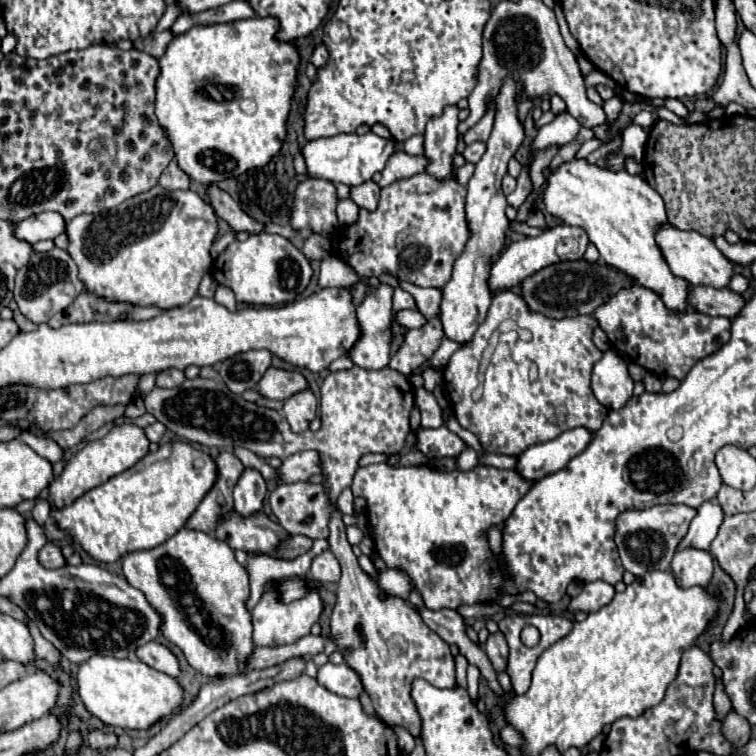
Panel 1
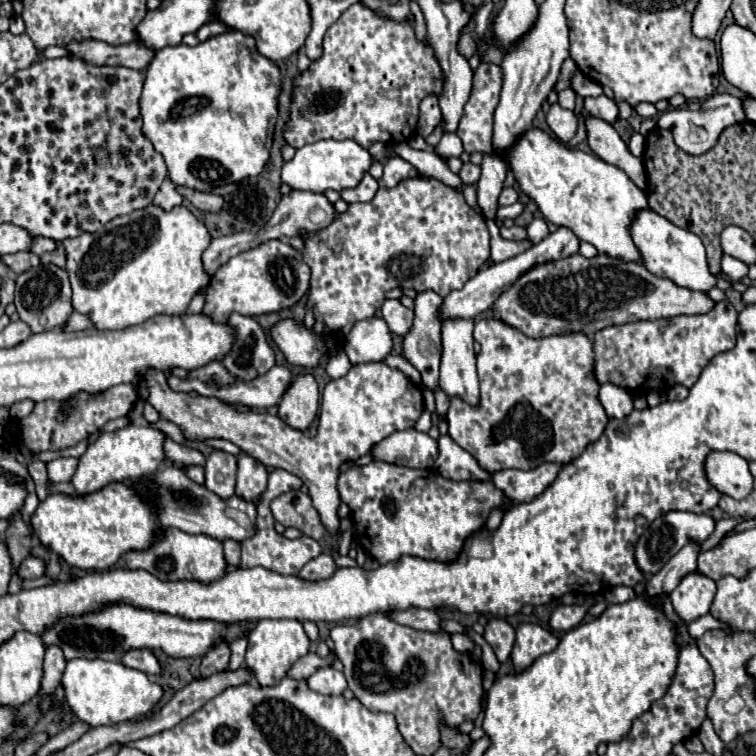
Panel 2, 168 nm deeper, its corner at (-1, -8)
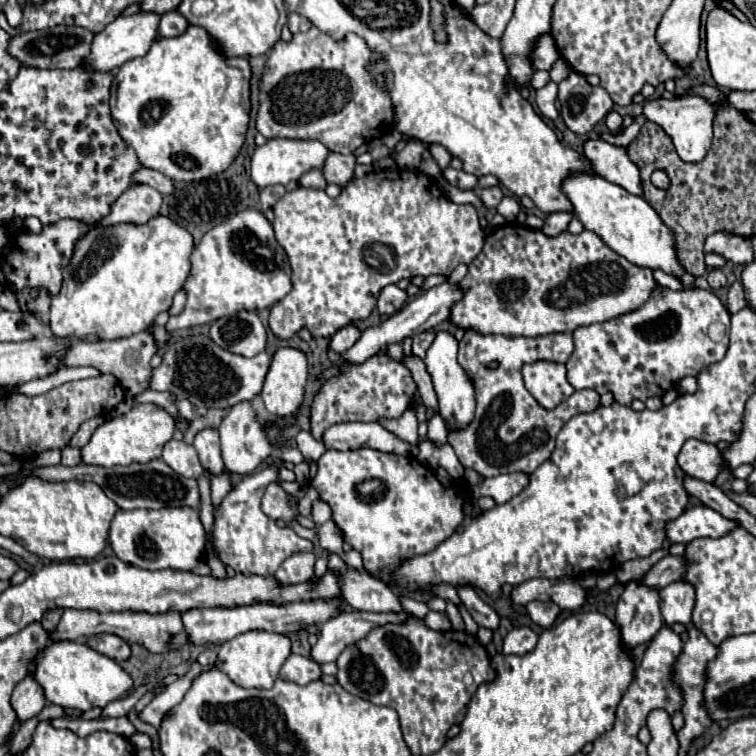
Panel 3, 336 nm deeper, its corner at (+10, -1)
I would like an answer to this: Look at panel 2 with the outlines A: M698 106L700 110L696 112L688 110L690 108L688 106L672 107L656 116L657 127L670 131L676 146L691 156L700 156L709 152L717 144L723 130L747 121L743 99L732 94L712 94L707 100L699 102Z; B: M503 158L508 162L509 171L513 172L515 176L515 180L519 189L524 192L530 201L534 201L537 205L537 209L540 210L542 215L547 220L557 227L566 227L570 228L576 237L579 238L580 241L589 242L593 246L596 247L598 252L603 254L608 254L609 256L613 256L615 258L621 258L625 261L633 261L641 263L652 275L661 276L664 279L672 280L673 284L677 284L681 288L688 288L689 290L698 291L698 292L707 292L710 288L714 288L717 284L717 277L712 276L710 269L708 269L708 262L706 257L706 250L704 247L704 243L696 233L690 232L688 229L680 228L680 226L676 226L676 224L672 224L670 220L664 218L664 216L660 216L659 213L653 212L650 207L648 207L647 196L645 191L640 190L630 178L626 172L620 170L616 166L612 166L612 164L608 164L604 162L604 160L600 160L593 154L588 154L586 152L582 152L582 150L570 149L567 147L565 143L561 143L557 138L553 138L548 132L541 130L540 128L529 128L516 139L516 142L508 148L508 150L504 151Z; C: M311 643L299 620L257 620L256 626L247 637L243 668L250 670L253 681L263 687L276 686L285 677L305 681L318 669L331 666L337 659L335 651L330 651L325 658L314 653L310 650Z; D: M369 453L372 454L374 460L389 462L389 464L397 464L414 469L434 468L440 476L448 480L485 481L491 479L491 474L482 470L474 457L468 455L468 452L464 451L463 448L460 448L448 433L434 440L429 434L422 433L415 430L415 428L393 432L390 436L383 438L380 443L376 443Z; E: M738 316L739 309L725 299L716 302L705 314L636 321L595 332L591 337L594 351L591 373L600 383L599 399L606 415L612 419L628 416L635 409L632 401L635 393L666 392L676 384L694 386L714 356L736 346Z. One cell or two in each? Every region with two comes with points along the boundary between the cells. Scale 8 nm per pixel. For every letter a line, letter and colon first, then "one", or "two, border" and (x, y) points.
A: one
B: two, border (648, 207), (640, 208), (634, 214), (628, 227), (629, 235), (639, 254), (640, 260)
C: two, border (309, 651), (302, 655), (287, 670), (287, 676)
D: two, border (437, 440), (437, 455), (433, 463), (434, 467)
E: two, border (600, 385), (606, 382), (620, 385), (631, 394)

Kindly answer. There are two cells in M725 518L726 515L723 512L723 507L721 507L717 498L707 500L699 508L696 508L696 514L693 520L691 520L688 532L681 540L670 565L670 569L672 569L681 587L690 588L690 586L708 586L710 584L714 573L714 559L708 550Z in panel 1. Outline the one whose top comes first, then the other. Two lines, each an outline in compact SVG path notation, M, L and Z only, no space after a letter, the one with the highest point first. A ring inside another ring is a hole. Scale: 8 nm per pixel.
M717 498L703 502L699 508L696 508L696 514L691 520L688 532L681 540L678 549L693 547L709 550L725 518L723 507Z
M685 547L675 551L670 569L681 587L708 586L714 573L713 561L708 550Z

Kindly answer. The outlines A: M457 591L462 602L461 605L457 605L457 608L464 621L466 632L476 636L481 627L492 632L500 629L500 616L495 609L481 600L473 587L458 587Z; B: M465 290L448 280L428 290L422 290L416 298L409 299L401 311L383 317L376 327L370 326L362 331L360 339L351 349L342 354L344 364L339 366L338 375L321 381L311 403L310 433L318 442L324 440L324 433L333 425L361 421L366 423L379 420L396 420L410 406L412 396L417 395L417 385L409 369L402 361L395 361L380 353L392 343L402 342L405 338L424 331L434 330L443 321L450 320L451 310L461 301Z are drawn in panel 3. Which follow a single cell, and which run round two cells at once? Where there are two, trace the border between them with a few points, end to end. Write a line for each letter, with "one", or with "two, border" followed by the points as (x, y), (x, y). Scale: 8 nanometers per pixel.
A: two, border (462, 603), (470, 615), (479, 627)
B: two, border (379, 352), (359, 363), (345, 363)

